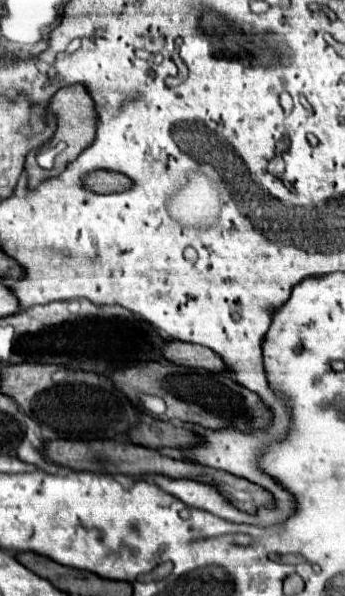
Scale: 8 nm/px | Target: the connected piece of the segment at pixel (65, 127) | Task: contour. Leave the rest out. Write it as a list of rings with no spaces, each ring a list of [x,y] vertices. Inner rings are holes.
[[[73,84],[73,86],[63,86],[51,100],[49,104],[49,112],[53,112],[57,116],[57,132],[53,134],[51,142],[67,142],[67,148],[55,158],[55,166],[51,170],[45,170],[41,166],[31,166],[33,162],[33,154],[27,156],[27,164],[25,164],[25,170],[29,172],[29,186],[35,188],[41,180],[47,180],[47,178],[53,178],[57,176],[59,172],[63,172],[63,168],[73,162],[85,148],[89,148],[93,144],[93,138],[95,138],[95,130],[97,130],[97,124],[99,124],[99,116],[97,116],[97,108],[95,108],[95,102],[89,94],[87,88],[83,88],[83,84]]]

